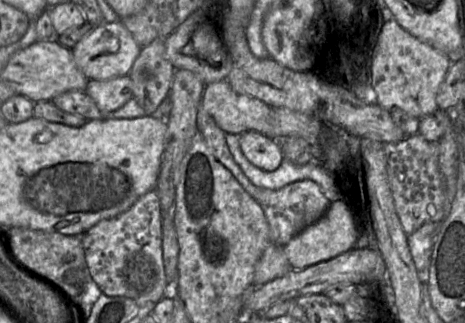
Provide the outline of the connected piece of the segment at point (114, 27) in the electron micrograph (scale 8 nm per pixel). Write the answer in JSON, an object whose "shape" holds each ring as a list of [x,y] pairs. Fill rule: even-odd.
{"shape":[[[117,21],[95,26],[71,51],[77,67],[88,80],[108,80],[127,75],[141,49],[122,22]]]}

